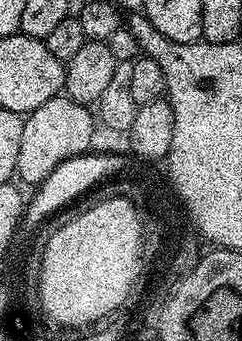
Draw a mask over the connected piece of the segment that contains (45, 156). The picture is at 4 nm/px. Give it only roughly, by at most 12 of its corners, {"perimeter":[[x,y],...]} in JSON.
{"perimeter":[[53,96],[23,120],[16,176],[40,185],[92,150],[86,103]]}

